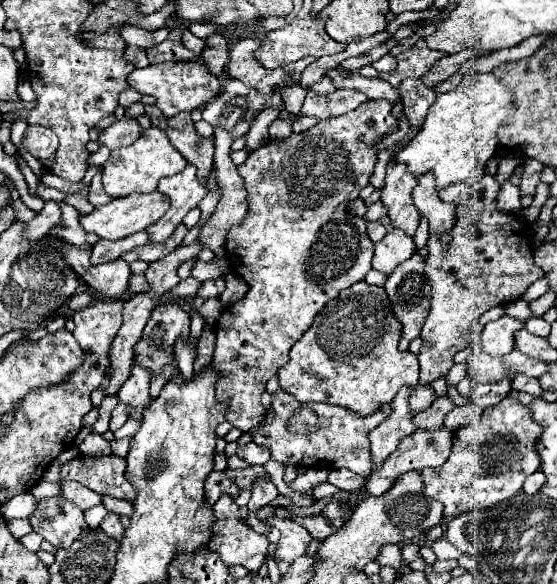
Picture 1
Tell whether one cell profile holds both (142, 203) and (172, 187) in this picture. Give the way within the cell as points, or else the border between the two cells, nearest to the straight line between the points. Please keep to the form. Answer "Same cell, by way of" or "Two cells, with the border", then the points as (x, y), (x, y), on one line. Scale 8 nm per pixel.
Two cells, with the border (147, 231), (149, 227), (156, 224), (169, 210), (169, 198), (158, 189)

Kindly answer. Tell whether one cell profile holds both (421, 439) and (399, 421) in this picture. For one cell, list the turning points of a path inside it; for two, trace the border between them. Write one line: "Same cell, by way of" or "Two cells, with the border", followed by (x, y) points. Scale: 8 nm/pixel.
Two cells, with the border (373, 468), (379, 468), (384, 463), (384, 460), (392, 452), (396, 451), (397, 445), (405, 437), (411, 436), (417, 429)

